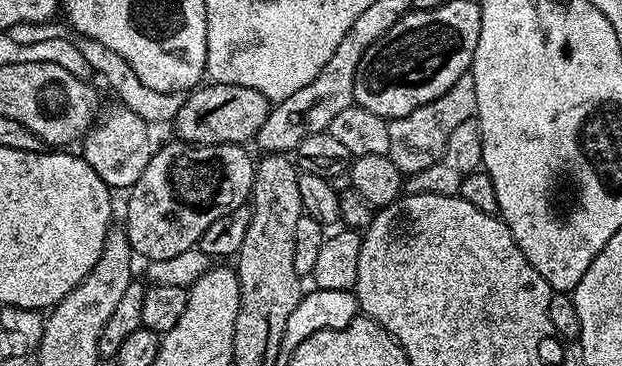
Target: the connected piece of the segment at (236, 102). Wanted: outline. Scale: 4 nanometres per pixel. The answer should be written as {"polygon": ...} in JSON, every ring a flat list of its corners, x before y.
{"polygon":[[205,83,184,98,171,125,172,128,177,128,177,133,181,136,178,138,186,145,244,146,245,141,252,142,256,138,270,108,270,101,259,95,259,91,251,91,251,87]]}

